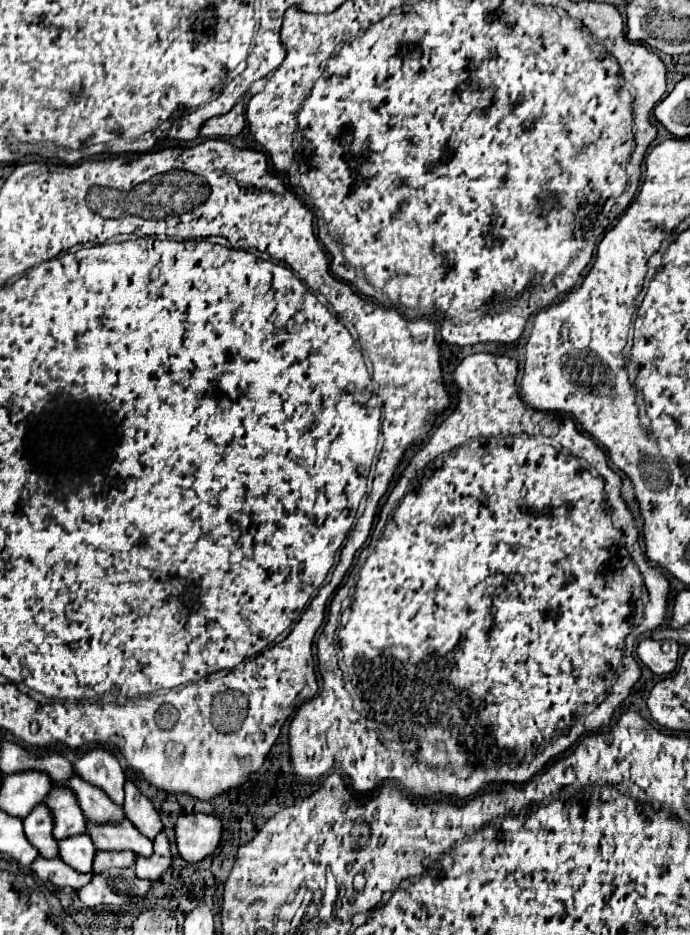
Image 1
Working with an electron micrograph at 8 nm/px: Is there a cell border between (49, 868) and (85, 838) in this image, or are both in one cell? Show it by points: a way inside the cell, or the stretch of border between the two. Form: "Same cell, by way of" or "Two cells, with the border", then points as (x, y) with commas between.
Two cells, with the border (60, 858), (65, 863), (67, 863), (67, 865), (70, 865), (71, 867), (73, 867), (73, 869), (76, 869), (81, 873), (92, 872)

